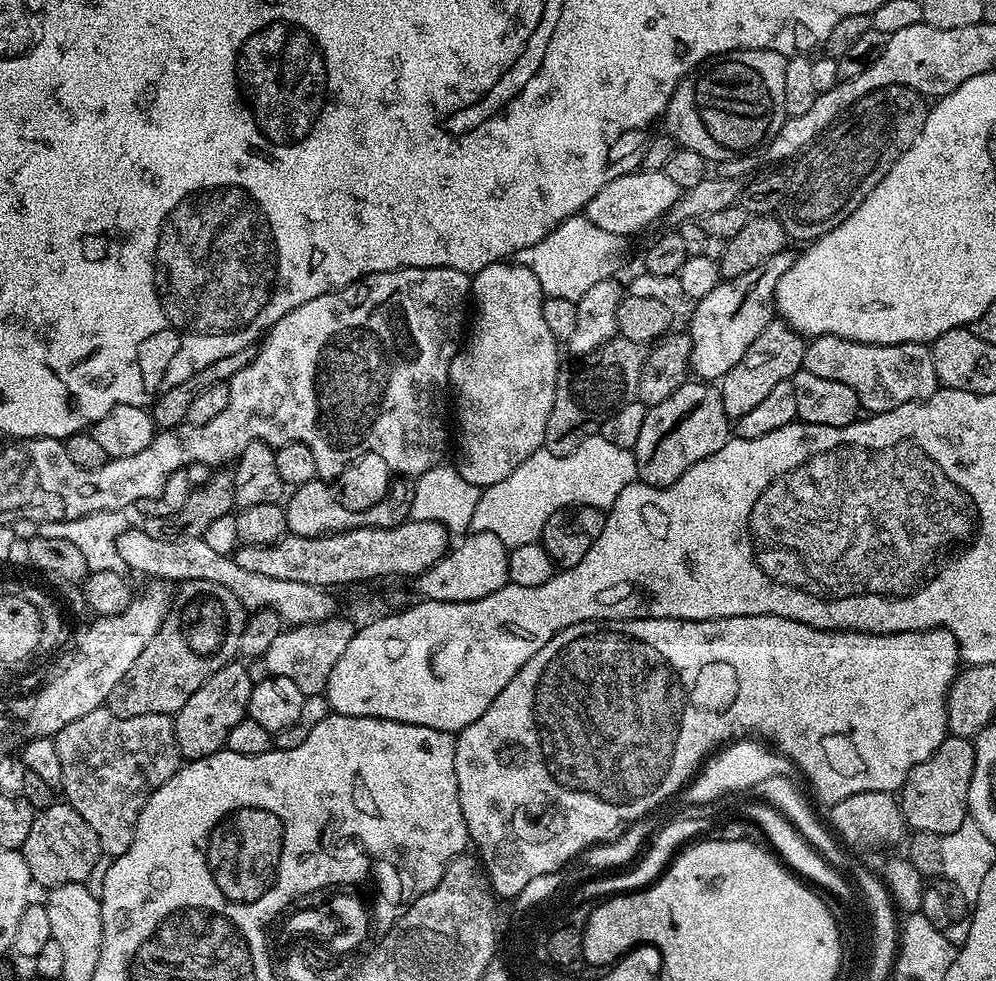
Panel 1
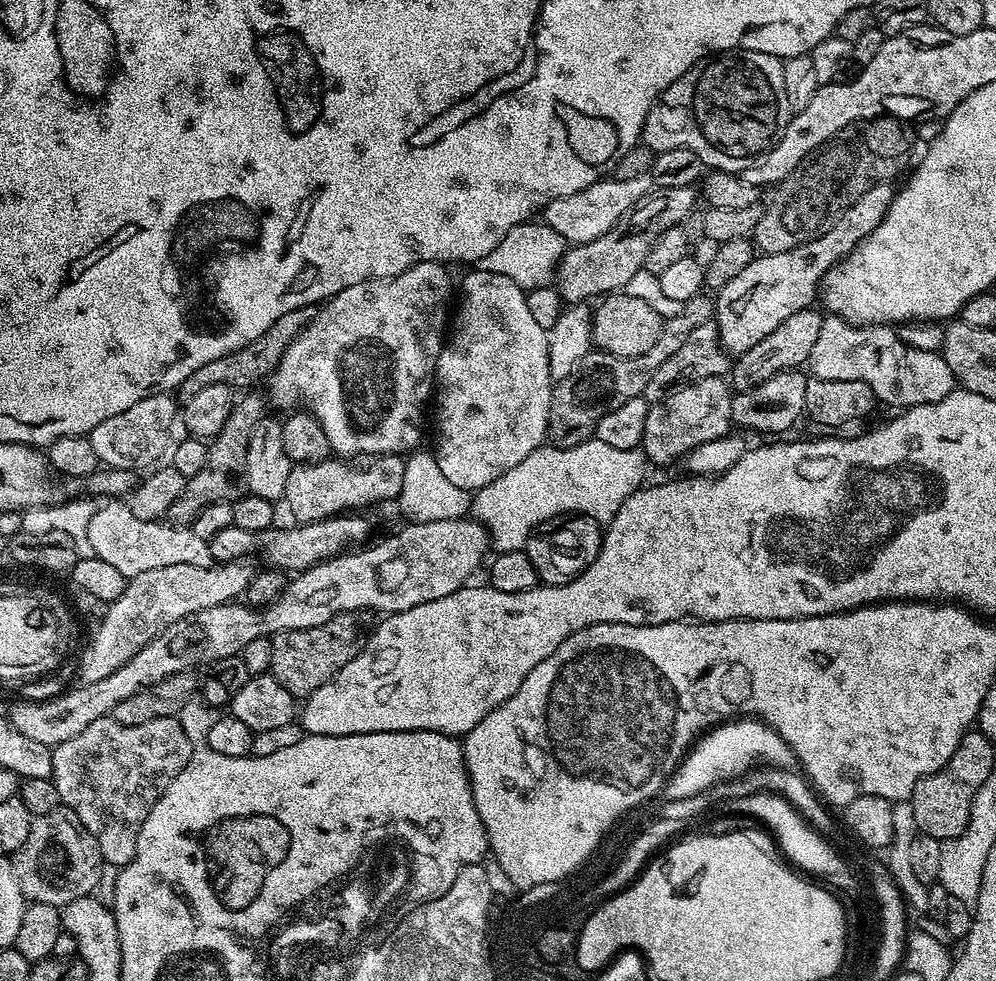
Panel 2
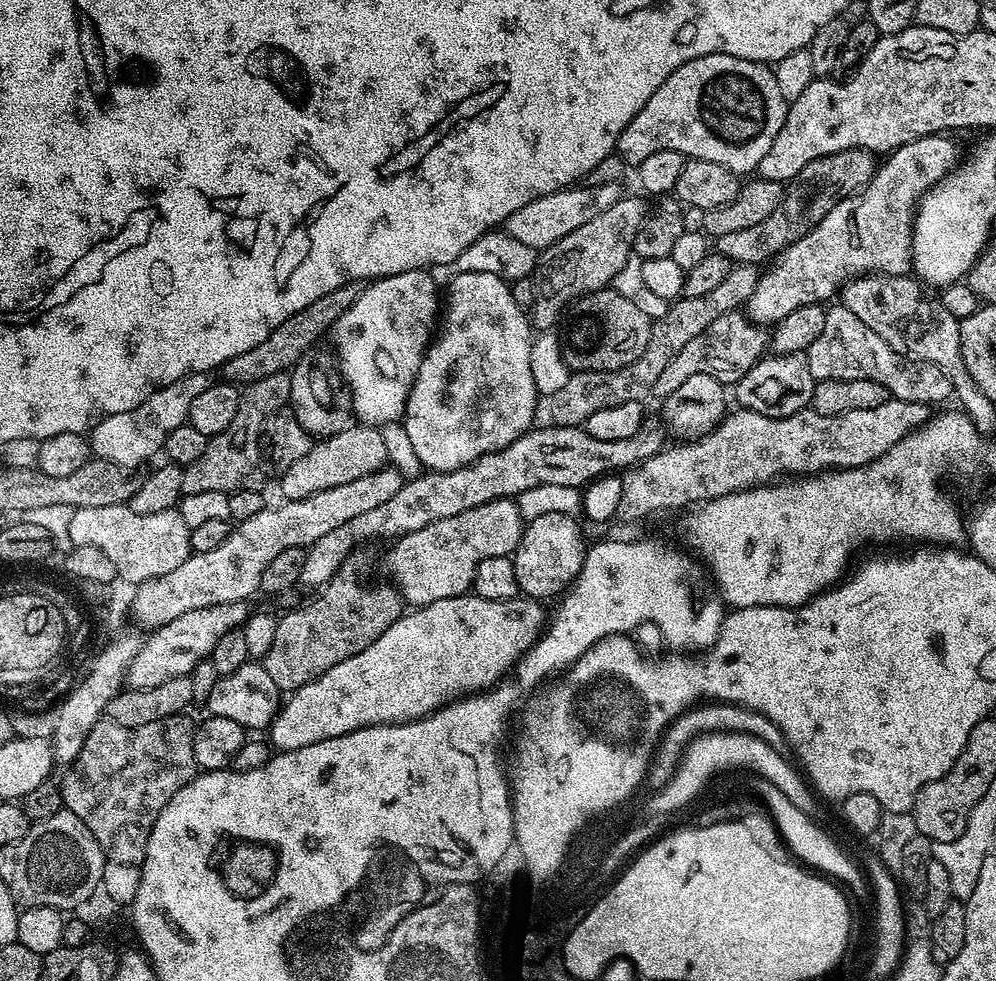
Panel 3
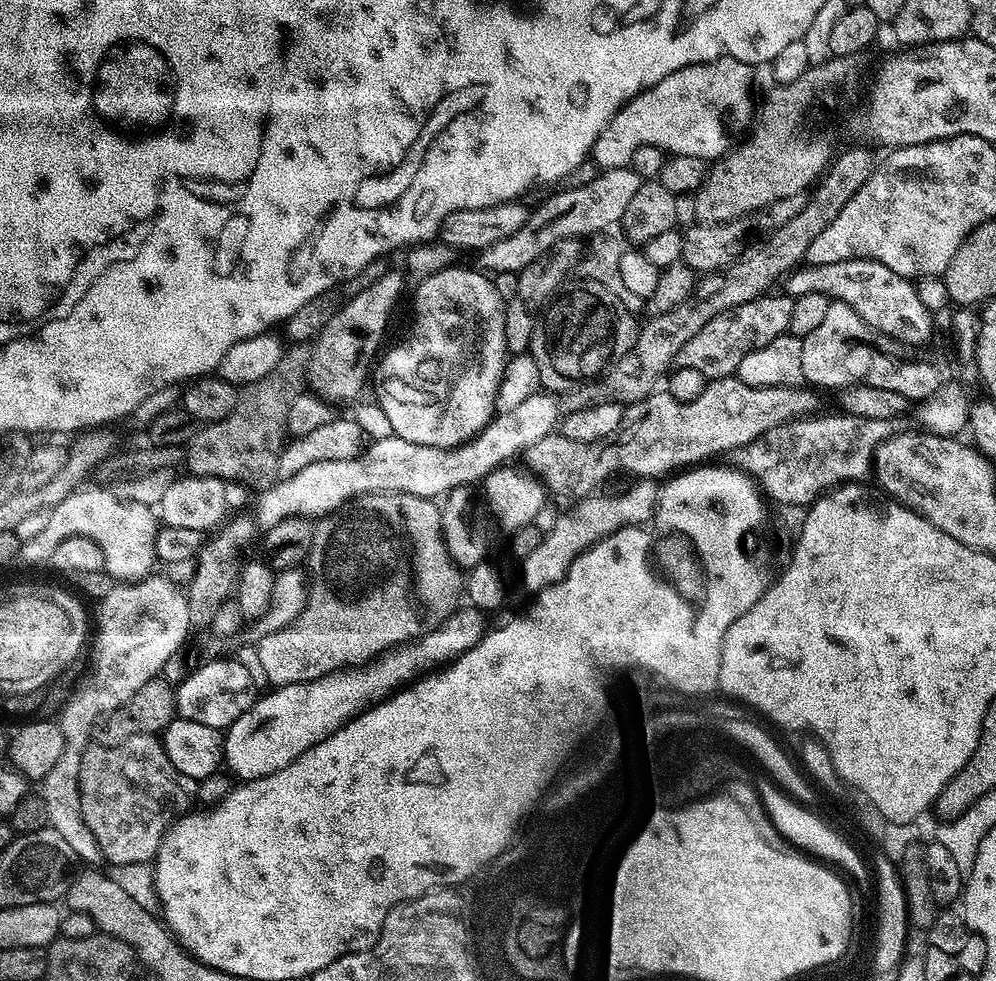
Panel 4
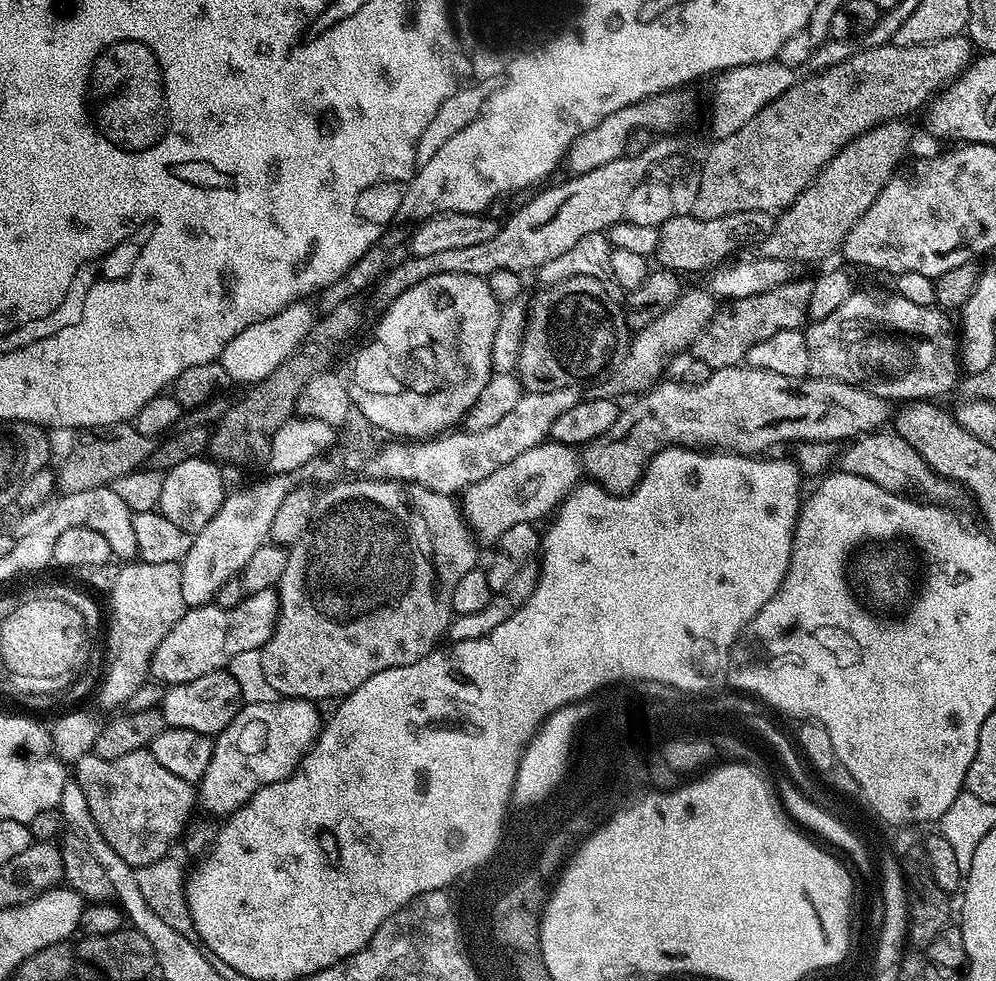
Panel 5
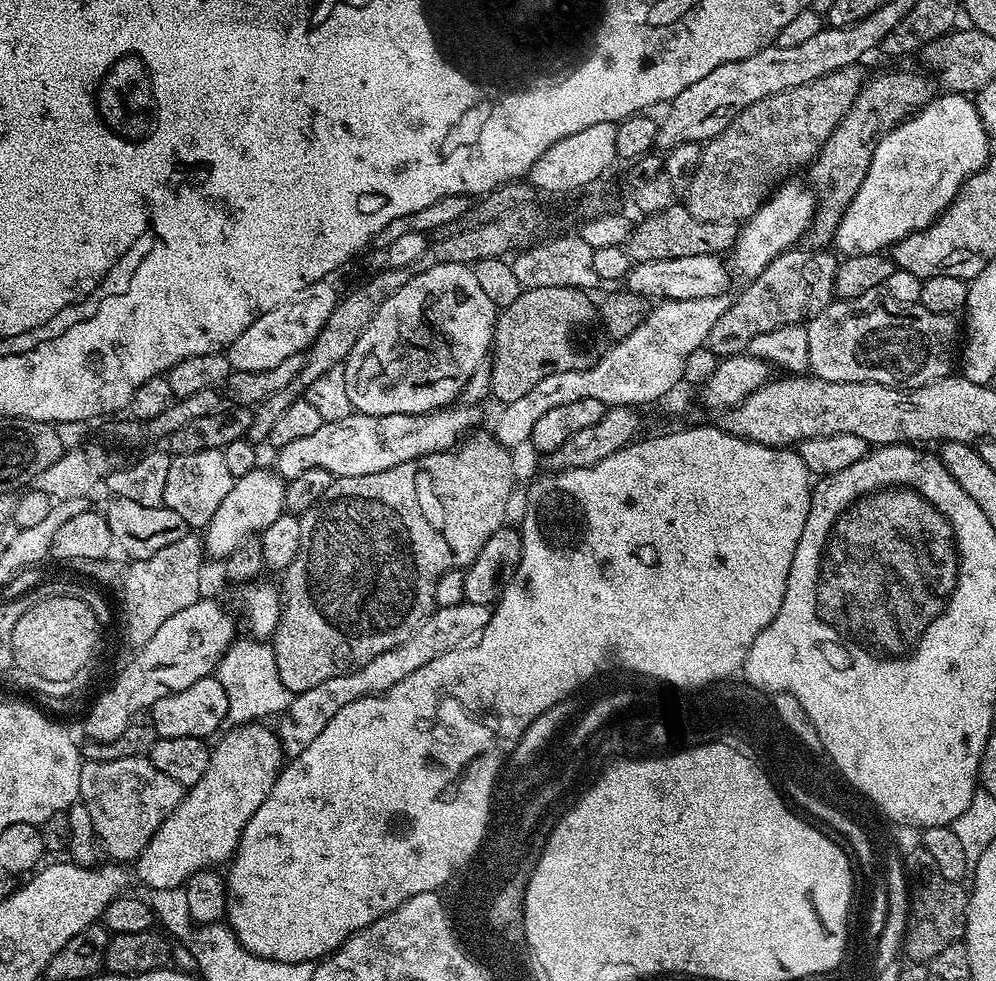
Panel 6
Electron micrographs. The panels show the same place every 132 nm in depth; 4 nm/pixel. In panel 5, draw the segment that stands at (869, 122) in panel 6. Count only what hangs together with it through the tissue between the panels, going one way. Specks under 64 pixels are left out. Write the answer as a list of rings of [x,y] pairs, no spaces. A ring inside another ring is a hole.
[[[904,118],[888,120],[866,130],[861,136],[856,136],[845,148],[838,150],[838,154],[834,154],[834,158],[830,158],[830,162],[813,178],[811,184],[802,190],[802,194],[798,194],[796,201],[776,216],[776,229],[759,244],[759,251],[770,258],[791,260],[801,265],[808,264],[811,260],[824,260],[835,248],[837,251],[843,245],[846,234],[850,234],[850,230],[858,222],[858,218],[862,218],[874,198],[878,198],[888,179],[897,175],[899,168],[896,167],[912,144],[912,128],[908,123]]]

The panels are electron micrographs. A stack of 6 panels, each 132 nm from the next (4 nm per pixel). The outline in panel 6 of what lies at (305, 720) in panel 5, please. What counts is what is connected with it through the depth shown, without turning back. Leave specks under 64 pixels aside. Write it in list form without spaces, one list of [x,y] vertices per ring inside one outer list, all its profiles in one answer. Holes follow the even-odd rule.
[[[260,722],[232,726],[219,737],[221,740],[213,746],[212,757],[207,757],[207,767],[199,773],[193,788],[185,791],[178,807],[164,819],[152,841],[134,861],[136,876],[148,890],[187,885],[190,876],[220,866],[235,853],[240,843],[240,827],[268,796],[282,767],[277,733],[264,726]]]

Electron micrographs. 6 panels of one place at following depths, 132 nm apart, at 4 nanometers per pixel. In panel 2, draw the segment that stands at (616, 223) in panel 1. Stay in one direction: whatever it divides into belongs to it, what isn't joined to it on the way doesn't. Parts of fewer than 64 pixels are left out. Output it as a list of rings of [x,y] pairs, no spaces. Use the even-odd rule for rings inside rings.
[[[627,176],[625,180],[601,178],[586,186],[586,190],[578,190],[578,194],[566,194],[559,196],[557,200],[551,200],[542,210],[542,220],[569,245],[594,242],[594,238],[615,228],[618,218],[622,218],[622,214],[626,214],[639,200],[643,200],[649,191],[648,176]]]

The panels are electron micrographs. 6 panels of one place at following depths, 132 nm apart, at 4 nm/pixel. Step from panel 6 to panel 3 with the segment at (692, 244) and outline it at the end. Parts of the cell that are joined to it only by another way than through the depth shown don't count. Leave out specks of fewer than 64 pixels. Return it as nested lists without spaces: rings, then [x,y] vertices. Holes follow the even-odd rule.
[[[865,148],[842,150],[838,154],[826,154],[822,158],[814,158],[799,170],[795,179],[789,180],[784,189],[784,197],[778,202],[778,210],[770,214],[770,218],[762,218],[758,226],[749,226],[747,230],[733,230],[730,234],[715,237],[715,251],[731,260],[733,265],[750,264],[764,266],[773,258],[789,248],[798,238],[802,238],[816,227],[818,222],[838,202],[847,196],[854,196],[865,188],[876,173],[878,160]]]

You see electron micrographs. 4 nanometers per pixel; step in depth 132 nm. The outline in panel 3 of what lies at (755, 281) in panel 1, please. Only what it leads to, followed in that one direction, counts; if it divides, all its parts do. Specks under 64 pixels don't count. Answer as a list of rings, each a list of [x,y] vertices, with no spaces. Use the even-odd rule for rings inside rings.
[[[948,134],[923,136],[914,142],[887,153],[888,160],[879,165],[872,181],[860,189],[854,196],[847,196],[834,206],[811,228],[798,242],[784,249],[759,273],[754,294],[746,303],[746,315],[749,320],[761,326],[775,326],[786,314],[798,310],[798,306],[824,304],[832,295],[837,295],[848,281],[861,274],[883,274],[885,276],[906,276],[912,267],[912,222],[916,218],[916,206],[924,193],[931,190],[945,174],[952,171],[961,159],[962,152],[956,149],[953,137]]]

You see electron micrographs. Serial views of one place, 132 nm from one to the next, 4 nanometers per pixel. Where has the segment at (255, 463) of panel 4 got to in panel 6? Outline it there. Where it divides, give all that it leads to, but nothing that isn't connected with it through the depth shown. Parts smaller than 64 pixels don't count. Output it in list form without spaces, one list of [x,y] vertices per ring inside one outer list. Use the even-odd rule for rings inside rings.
[[[412,262],[412,268],[409,266],[385,267],[372,274],[374,276],[369,278],[368,284],[362,284],[354,289],[345,300],[343,297],[337,303],[334,314],[330,314],[330,318],[326,318],[326,326],[318,334],[318,338],[314,338],[314,342],[307,349],[304,369],[284,390],[278,390],[272,396],[265,396],[263,400],[259,401],[251,424],[246,431],[247,435],[253,441],[263,441],[274,426],[274,422],[278,422],[282,410],[286,410],[295,402],[304,389],[310,386],[310,382],[314,382],[314,378],[322,378],[322,374],[326,374],[326,370],[339,368],[343,365],[350,350],[354,350],[354,342],[358,342],[358,338],[362,338],[362,330],[366,330],[366,326],[370,326],[370,318],[374,318],[374,314],[378,314],[378,306],[382,306],[382,302],[386,298],[400,290],[406,282],[410,282],[410,278],[417,274],[418,268],[414,262]]]

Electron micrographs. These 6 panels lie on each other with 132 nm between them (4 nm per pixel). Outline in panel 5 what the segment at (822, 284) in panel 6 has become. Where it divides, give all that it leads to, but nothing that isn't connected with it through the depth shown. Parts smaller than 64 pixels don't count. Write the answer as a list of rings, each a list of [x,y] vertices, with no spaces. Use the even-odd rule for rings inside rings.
[[[793,278],[782,286],[774,286],[774,290],[766,290],[766,294],[758,294],[750,298],[738,298],[727,301],[717,307],[712,321],[700,332],[700,337],[692,345],[693,357],[712,369],[732,368],[736,364],[744,364],[748,359],[750,346],[758,346],[758,342],[766,342],[778,330],[803,329],[809,323],[808,307],[812,280]]]

